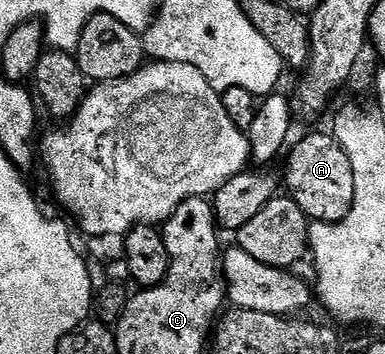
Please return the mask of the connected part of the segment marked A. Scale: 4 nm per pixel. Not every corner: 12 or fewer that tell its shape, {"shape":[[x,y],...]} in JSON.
{"shape":[[330,133],[287,158],[285,190],[311,222],[353,208],[353,164]]}

